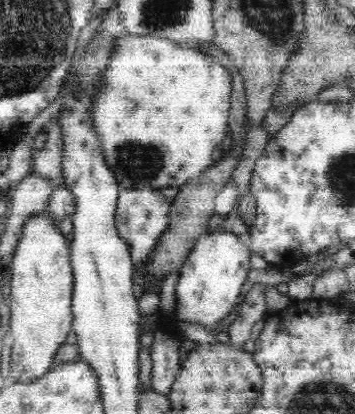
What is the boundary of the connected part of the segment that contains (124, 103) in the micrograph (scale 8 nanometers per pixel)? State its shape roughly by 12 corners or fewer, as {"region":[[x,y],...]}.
{"region":[[125,34],[95,105],[118,191],[180,187],[227,135],[229,69]]}

